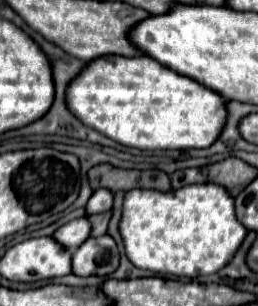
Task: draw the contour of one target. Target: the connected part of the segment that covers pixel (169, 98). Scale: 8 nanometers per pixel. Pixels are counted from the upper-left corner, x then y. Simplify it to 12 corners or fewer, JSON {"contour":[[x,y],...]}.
{"contour":[[148,57],[66,87],[84,125],[136,149],[204,149],[226,99]]}

